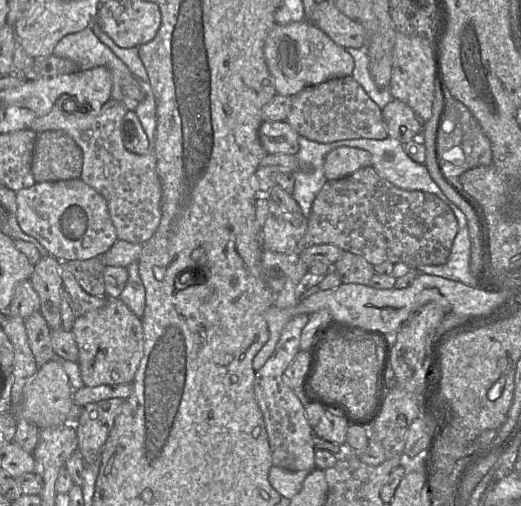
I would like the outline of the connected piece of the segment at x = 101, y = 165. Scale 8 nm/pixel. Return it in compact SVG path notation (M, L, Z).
M62 94L51 111L36 118L31 123L30 129L36 133L60 130L71 136L83 152L81 179L106 200L117 240L144 243L156 232L162 215L162 188L154 152L151 150L140 155L125 148L121 124L128 110L122 101L111 98L99 110L78 113L63 109L66 99L75 100L69 94Z

